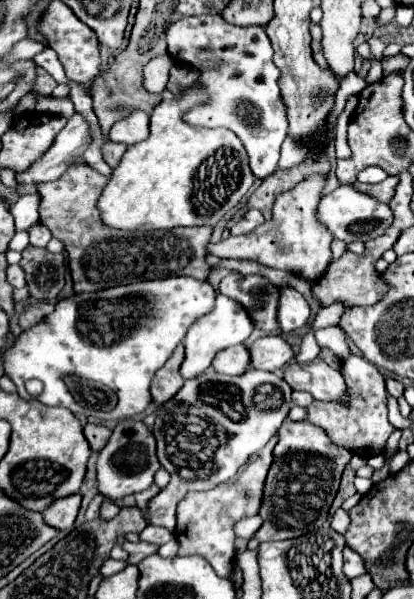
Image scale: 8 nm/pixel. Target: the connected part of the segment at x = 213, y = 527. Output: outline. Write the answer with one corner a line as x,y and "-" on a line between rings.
272,437
266,447
262,447
258,453
250,457
250,461
232,477
232,481
226,481
224,485
218,485
212,491
204,493
188,493
184,501
178,505
178,525
176,525
176,539
180,543
178,555
200,555
204,557
212,569
220,577
228,577
232,571
232,557
234,557
234,529
232,525
242,519
258,513
260,497
264,479
268,473
268,467
272,463
272,449
276,445
276,437

